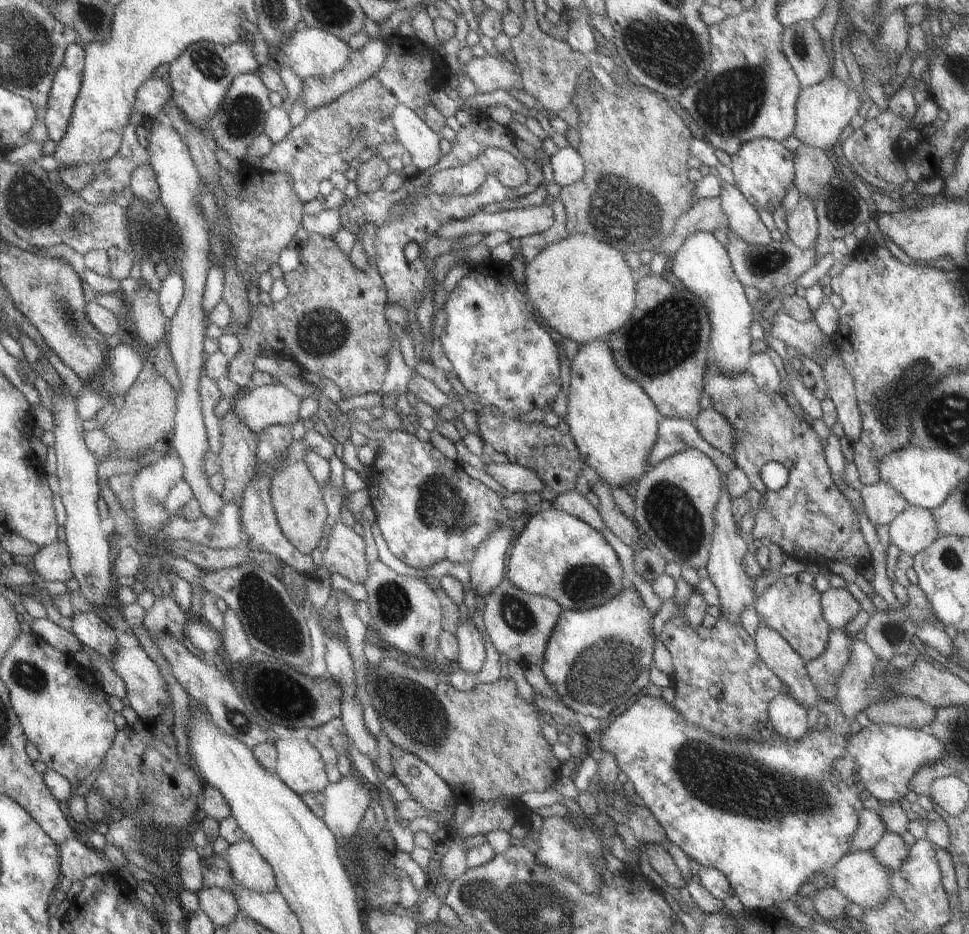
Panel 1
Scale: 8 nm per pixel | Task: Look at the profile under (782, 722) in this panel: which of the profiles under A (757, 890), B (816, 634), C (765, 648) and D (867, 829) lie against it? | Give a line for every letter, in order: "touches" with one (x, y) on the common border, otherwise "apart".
A: touches (791, 741)
B: apart
C: touches (796, 701)
D: apart

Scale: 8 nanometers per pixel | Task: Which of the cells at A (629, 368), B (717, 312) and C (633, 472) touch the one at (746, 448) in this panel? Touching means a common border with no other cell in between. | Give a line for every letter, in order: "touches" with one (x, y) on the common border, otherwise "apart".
A: touches (704, 379)
B: touches (726, 373)
C: apart

